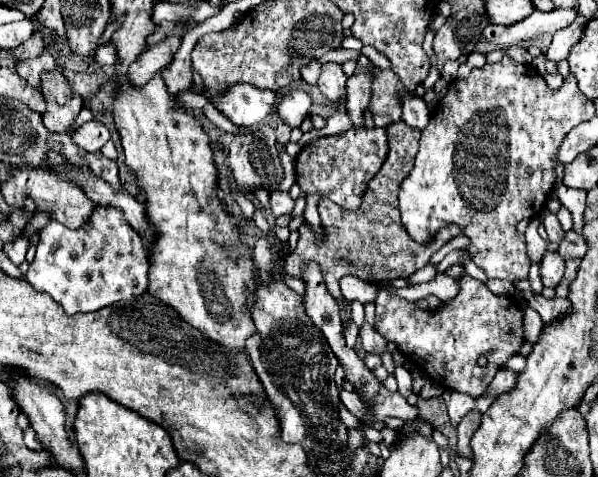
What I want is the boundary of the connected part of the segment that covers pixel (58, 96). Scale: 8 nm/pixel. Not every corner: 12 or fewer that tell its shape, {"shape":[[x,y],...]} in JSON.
{"shape":[[61,69],[43,75],[49,131],[65,133],[83,109]]}

